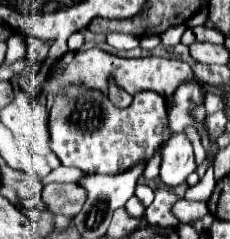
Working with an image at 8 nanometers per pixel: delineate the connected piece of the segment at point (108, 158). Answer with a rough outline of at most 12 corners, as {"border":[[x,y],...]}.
{"border":[[45,60],[21,88],[55,94],[51,150],[85,174],[149,162],[173,136],[163,96],[115,108],[57,86]]}

